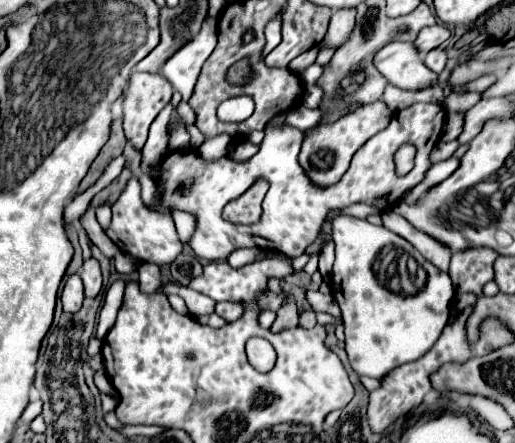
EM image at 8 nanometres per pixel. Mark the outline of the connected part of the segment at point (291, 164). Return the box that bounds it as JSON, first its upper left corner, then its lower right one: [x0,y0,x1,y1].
[149,104,445,262]

